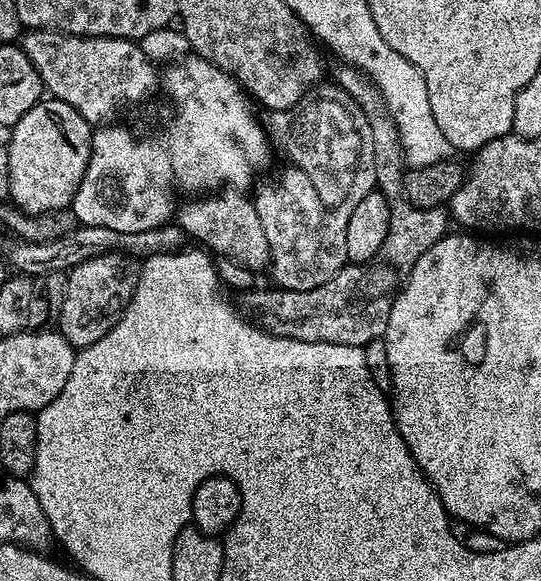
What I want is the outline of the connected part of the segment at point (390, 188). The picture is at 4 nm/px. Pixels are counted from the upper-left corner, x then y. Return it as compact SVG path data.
M344 62L336 66L338 68L332 77L336 87L355 98L371 126L376 191L385 195L391 210L387 238L383 238L383 246L379 246L375 258L362 264L346 263L344 268L334 274L332 280L323 282L323 286L315 286L311 290L261 286L254 291L242 292L239 296L240 311L252 317L257 327L279 338L365 348L372 340L380 341L384 337L391 306L411 270L415 270L415 262L419 262L419 258L423 258L423 254L427 254L435 242L447 235L447 212L444 207L416 208L409 203L403 195L403 173L407 165L401 151L399 130L383 102L383 94L379 94L376 86L357 68Z

